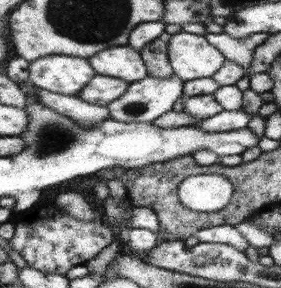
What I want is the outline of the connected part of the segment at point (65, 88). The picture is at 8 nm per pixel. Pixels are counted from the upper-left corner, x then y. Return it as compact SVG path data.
M51 55L30 63L28 82L55 94L78 95L94 75L88 59Z

